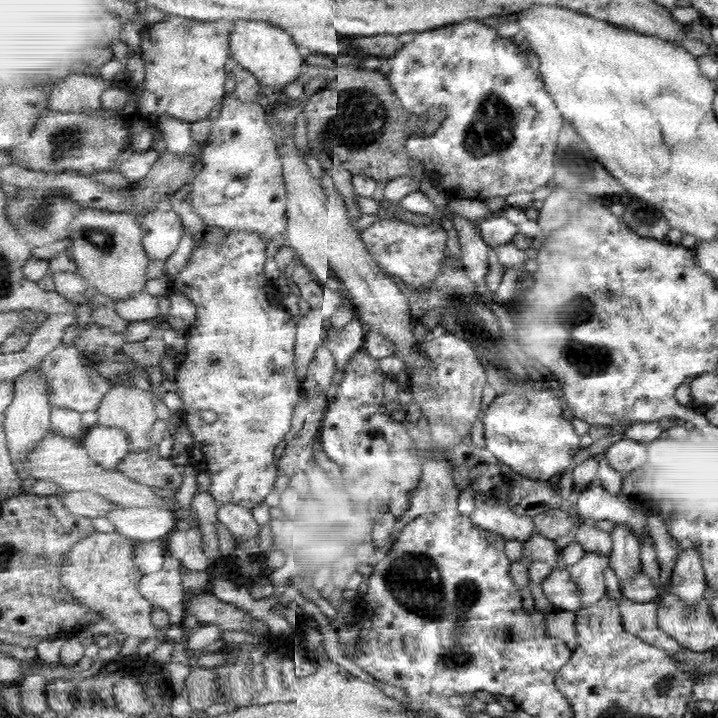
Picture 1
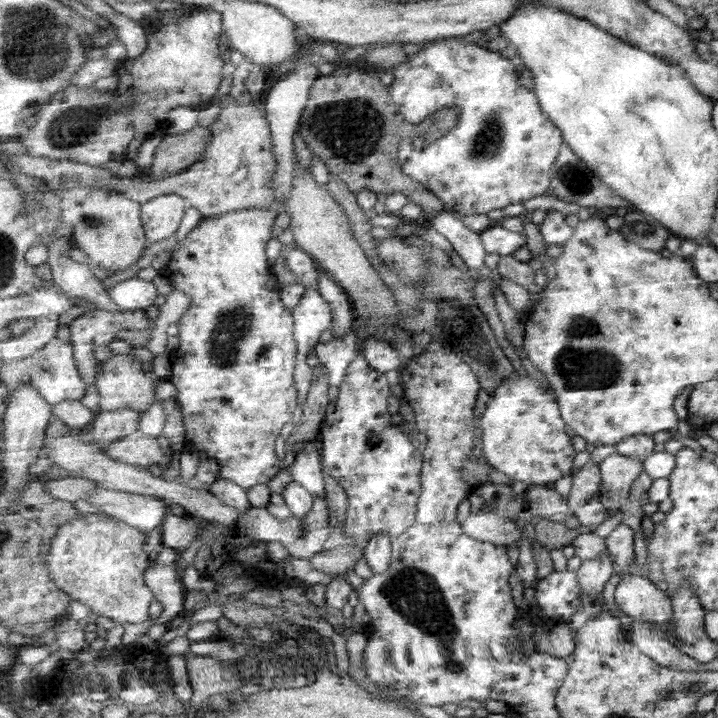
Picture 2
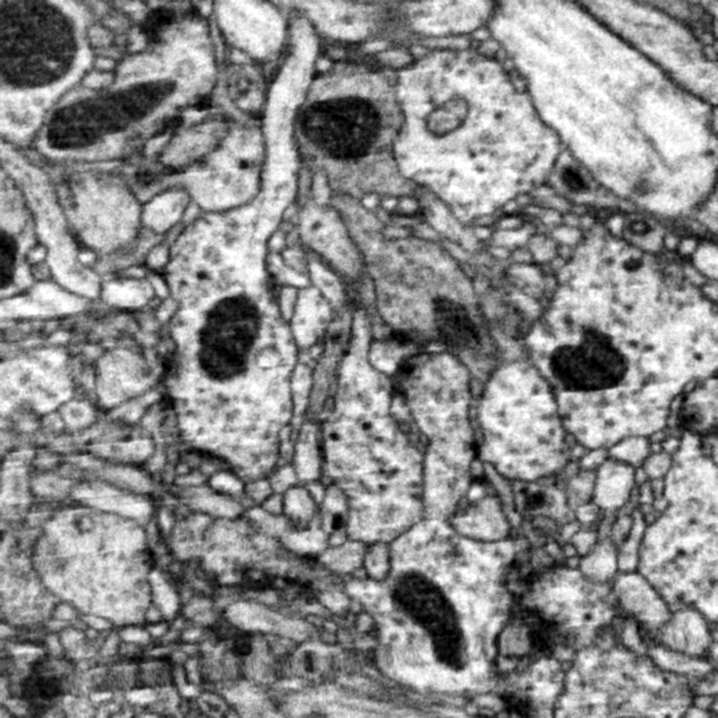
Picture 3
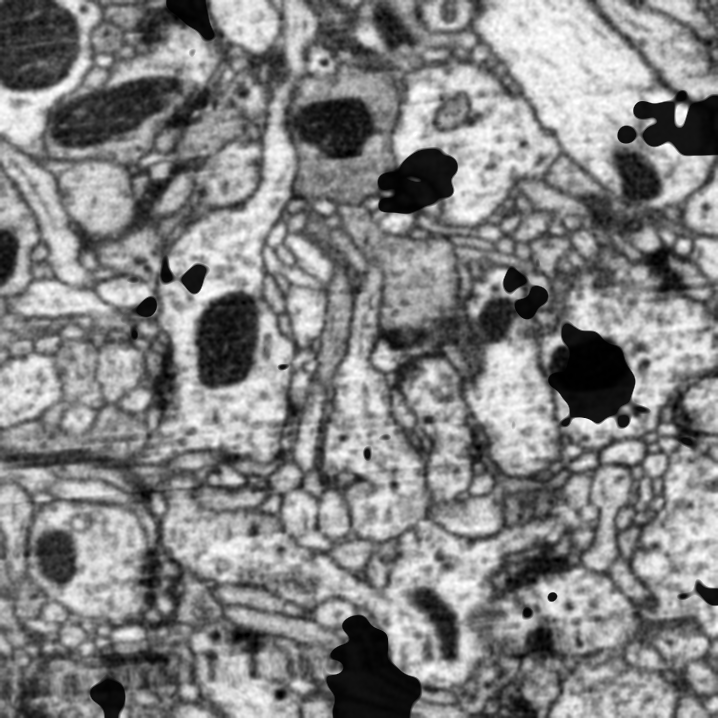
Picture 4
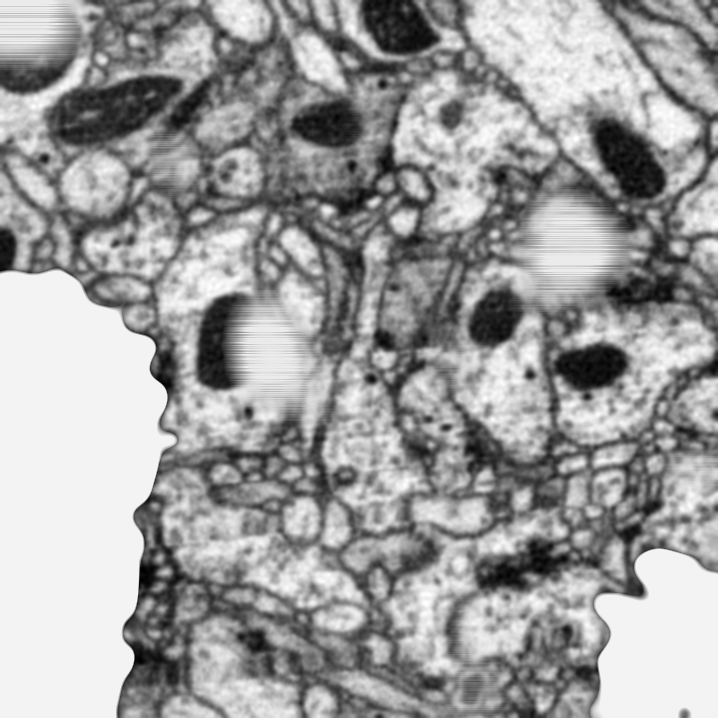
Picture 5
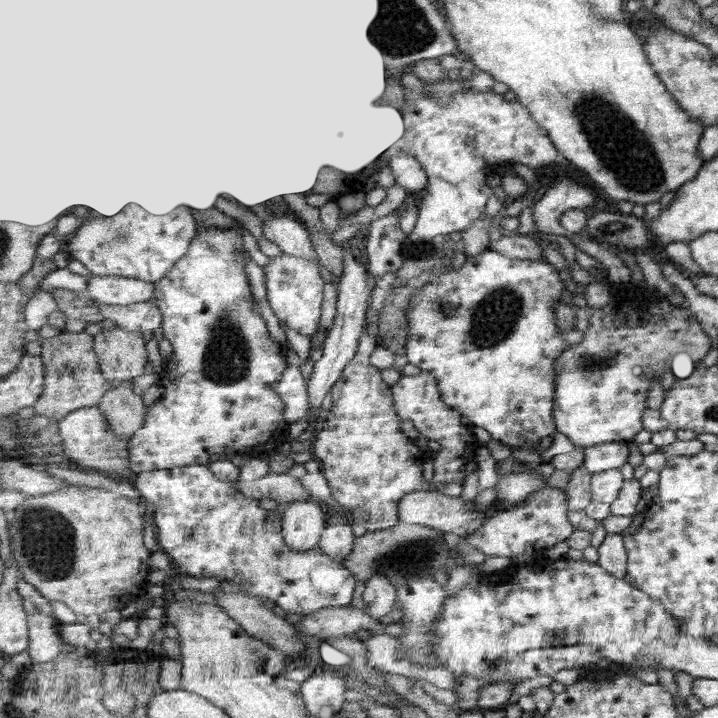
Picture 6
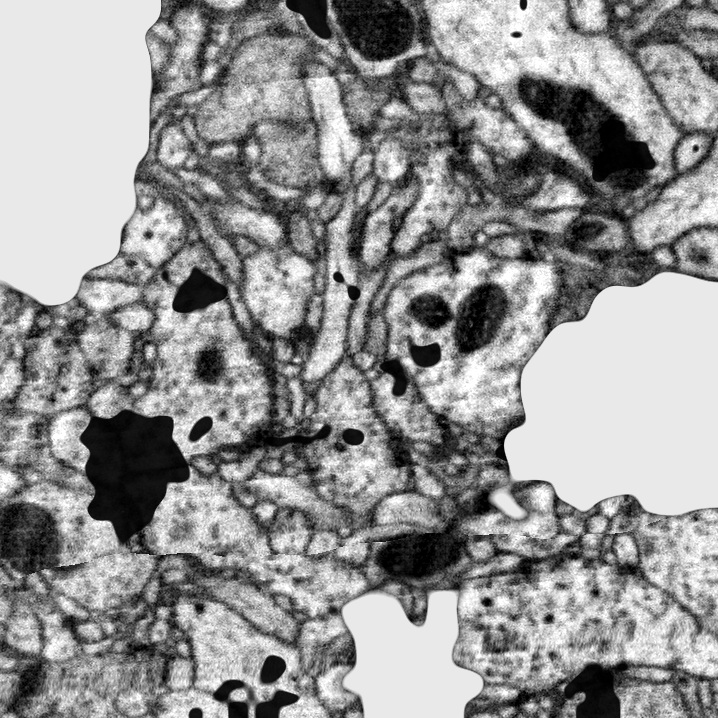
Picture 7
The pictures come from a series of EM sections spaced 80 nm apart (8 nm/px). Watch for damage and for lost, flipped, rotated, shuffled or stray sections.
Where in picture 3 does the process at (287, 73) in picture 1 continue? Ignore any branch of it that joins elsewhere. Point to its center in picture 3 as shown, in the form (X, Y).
(248, 22)

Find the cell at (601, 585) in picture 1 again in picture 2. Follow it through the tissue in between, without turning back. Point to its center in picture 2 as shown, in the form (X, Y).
(594, 575)

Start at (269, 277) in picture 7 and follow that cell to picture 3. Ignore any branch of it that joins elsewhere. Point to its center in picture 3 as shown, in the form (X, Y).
(314, 315)

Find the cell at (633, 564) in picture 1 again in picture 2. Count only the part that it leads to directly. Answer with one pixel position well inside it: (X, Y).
(621, 542)

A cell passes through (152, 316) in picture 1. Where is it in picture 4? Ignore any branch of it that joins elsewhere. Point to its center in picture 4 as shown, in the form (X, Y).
(121, 292)

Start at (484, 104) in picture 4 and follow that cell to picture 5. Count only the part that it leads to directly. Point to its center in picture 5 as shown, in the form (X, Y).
(465, 161)

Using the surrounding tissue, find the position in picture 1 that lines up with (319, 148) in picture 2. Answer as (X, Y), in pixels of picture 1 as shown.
(318, 160)

